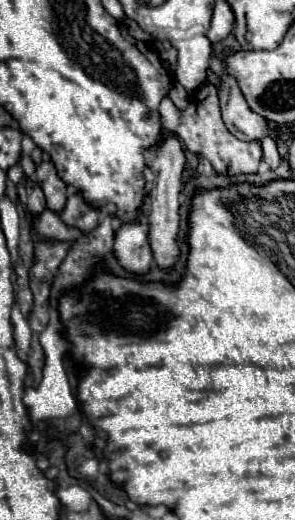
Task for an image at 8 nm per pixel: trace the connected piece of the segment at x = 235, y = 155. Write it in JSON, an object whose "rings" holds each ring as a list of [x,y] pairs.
{"rings":[[[201,85],[195,93],[189,95],[189,105],[185,111],[179,111],[168,96],[161,99],[159,105],[159,117],[161,125],[167,131],[173,131],[175,135],[185,141],[187,149],[191,153],[201,153],[215,171],[239,175],[239,173],[255,173],[261,161],[261,141],[241,141],[235,135],[231,135],[221,119],[219,111],[219,99],[215,95],[215,89],[207,89],[207,85]]]}

